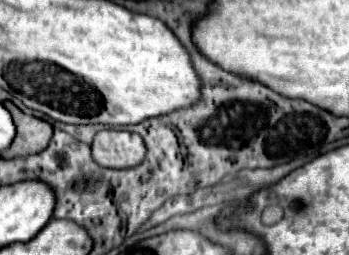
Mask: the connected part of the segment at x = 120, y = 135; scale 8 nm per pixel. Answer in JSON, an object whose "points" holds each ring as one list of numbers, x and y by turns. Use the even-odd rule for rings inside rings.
{"points":[[104,129,94,135,92,159,102,167,130,169,142,163,146,155,146,145,138,133]]}

